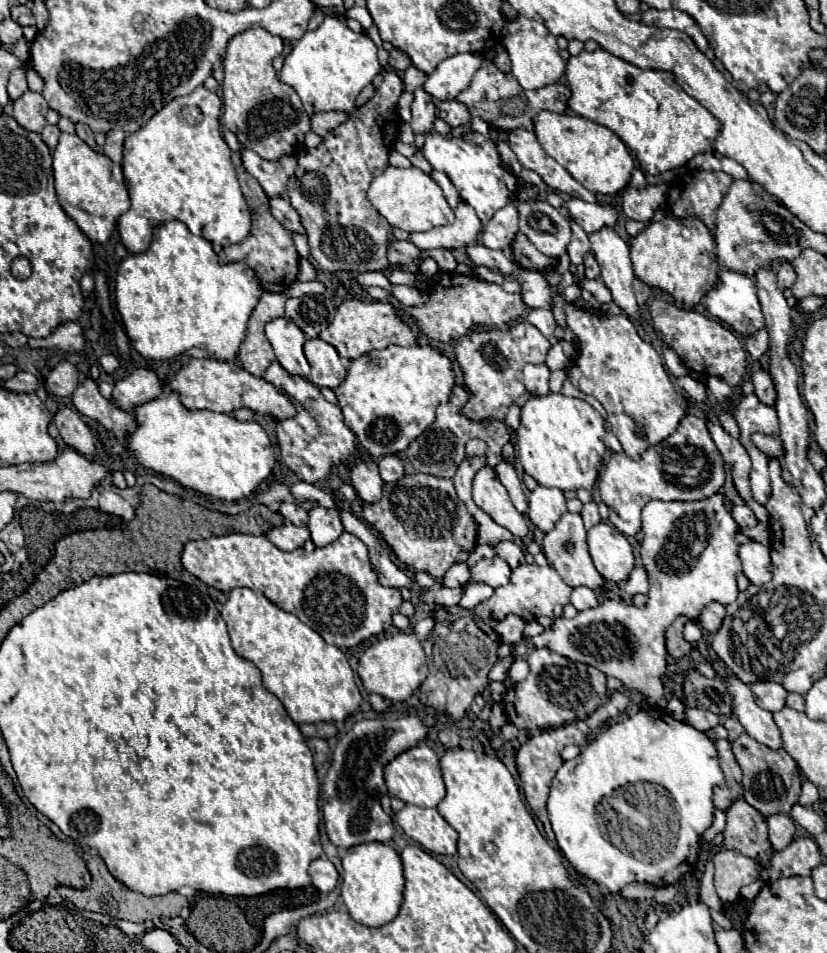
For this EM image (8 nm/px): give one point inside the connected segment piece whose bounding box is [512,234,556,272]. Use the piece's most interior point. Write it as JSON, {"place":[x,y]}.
{"place":[528,257]}

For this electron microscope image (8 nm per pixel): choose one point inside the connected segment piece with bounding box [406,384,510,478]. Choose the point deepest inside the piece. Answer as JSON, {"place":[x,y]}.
{"place":[439,449]}

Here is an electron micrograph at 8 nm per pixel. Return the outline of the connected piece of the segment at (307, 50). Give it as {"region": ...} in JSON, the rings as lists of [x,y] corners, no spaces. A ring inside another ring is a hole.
{"region":[[[330,16],[318,30],[306,32],[294,44],[292,52],[284,58],[280,80],[298,92],[306,113],[311,116],[328,110],[350,112],[356,96],[378,72],[382,72],[382,66],[378,64],[374,42],[364,32],[356,34],[340,18]]]}

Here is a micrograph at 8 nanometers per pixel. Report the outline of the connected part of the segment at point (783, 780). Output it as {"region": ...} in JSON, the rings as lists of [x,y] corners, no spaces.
{"region":[[[742,734],[738,740],[732,742],[734,756],[744,772],[744,798],[750,806],[754,806],[762,816],[774,814],[788,814],[790,808],[798,802],[802,778],[796,768],[796,762],[784,750],[770,750],[768,746],[754,742],[748,734]]]}

